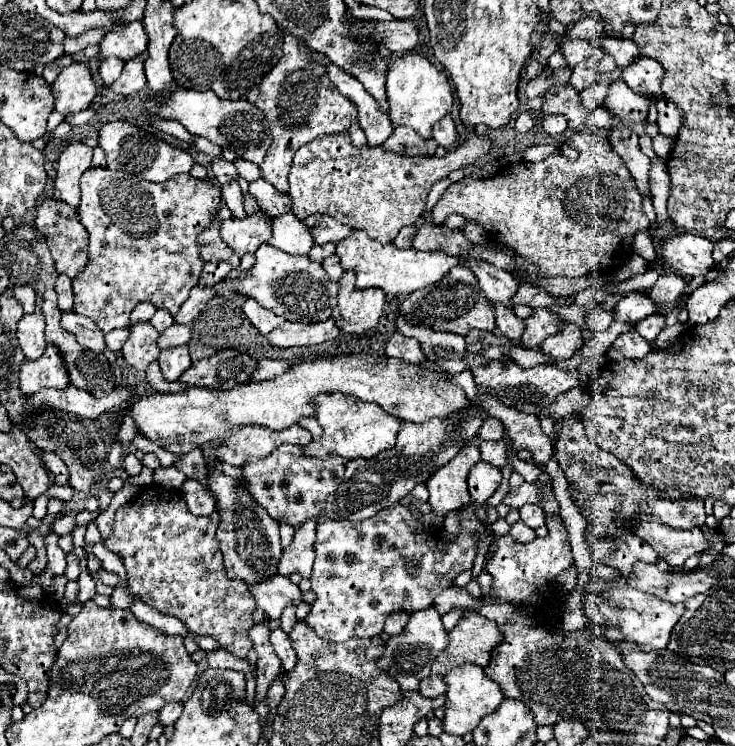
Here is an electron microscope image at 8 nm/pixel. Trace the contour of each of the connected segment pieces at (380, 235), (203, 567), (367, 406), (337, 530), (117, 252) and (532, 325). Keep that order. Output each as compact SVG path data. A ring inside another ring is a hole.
M322 135L300 147L290 167L288 197L294 203L292 213L304 219L314 213L326 213L336 221L366 231L372 239L386 245L398 231L422 215L430 187L456 169L474 165L488 155L492 143L486 135L472 135L444 157L402 157L380 147L352 147L350 135Z
M158 485L144 487L134 501L116 511L114 531L104 541L104 545L124 559L126 573L132 583L132 593L138 595L144 603L164 615L180 619L190 631L214 637L222 645L222 649L230 651L232 655L248 655L248 651L252 649L248 629L254 625L254 597L250 595L246 583L226 577L226 569L222 567L222 551L216 539L216 525L208 517L192 515L186 507L186 501L178 493Z
M342 393L318 395L314 403L316 403L316 419L324 429L324 435L320 437L320 441L312 441L310 445L302 447L306 455L318 457L322 461L332 453L344 459L356 459L356 457L372 457L378 455L380 451L394 447L398 427L402 421L382 411L382 407Z
M394 503L392 507L386 507L378 511L374 517L362 521L362 523L352 523L352 521L332 521L332 519L322 519L316 529L316 541L314 541L314 577L312 581L312 591L316 593L316 601L310 605L310 613L306 617L306 623L316 631L318 637L326 641L348 641L352 637L374 637L380 635L384 629L384 621L392 613L414 613L422 611L434 605L434 597L444 591L446 587L452 585L452 581L462 573L470 571L476 559L476 547L478 539L490 531L490 525L484 525L476 511L458 509L460 517L460 531L454 539L446 537L442 531L436 539L430 535L420 533L420 523L412 515L408 507L402 503Z
M90 167L82 179L82 199L78 215L90 235L90 263L72 281L74 287L74 313L90 317L98 327L108 333L112 329L128 329L130 313L142 301L152 303L156 309L164 309L170 315L178 313L178 307L188 297L190 289L198 285L204 259L200 257L196 239L198 233L210 225L210 215L218 209L220 189L216 185L202 183L188 173L174 175L166 183L150 183L124 171L106 167Z
M534 309L534 315L524 321L526 331L522 335L522 345L528 349L538 349L546 337L556 335L562 329L562 323L564 319L552 311Z

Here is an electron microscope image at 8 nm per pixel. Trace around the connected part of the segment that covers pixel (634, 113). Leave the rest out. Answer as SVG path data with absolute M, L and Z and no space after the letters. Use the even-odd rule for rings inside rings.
M616 79L610 83L606 105L610 117L614 117L620 123L634 125L634 123L646 123L650 99L634 93L622 79Z

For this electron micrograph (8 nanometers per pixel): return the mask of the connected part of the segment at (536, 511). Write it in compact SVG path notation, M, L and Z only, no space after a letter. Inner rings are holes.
M526 505L526 507L520 507L520 521L526 523L528 527L532 529L538 529L544 525L544 511L540 505Z

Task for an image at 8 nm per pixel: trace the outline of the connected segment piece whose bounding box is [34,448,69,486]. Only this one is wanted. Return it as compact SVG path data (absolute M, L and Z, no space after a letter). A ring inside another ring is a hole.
M36 448L35 453L42 456L44 463L55 475L55 483L60 486L69 485L69 471L64 462L54 453Z

